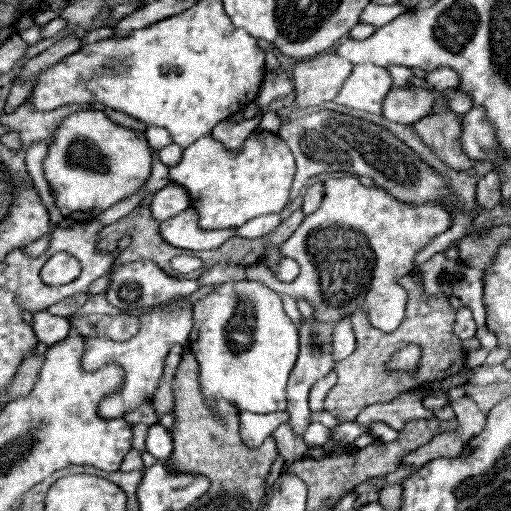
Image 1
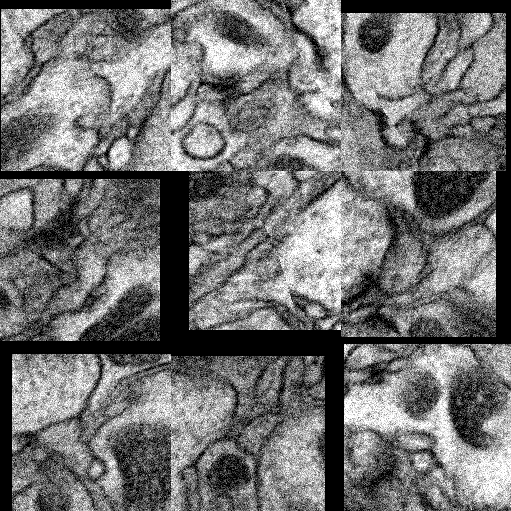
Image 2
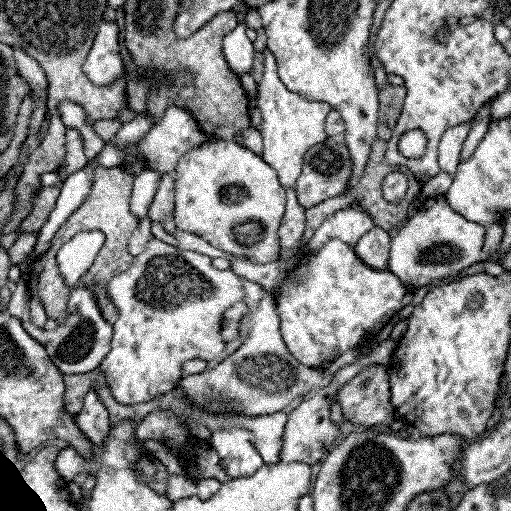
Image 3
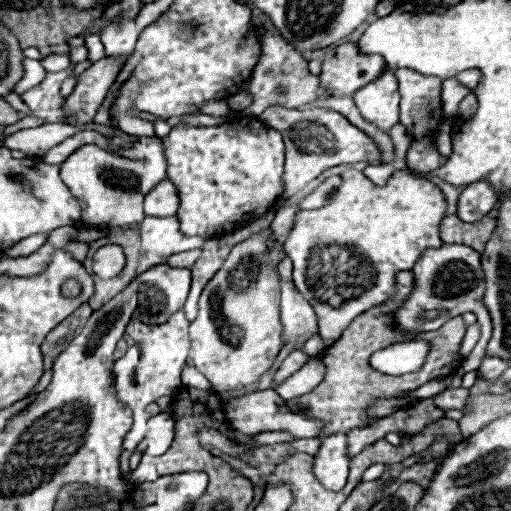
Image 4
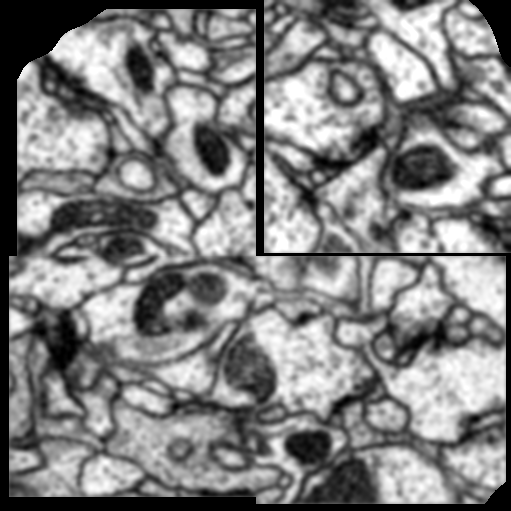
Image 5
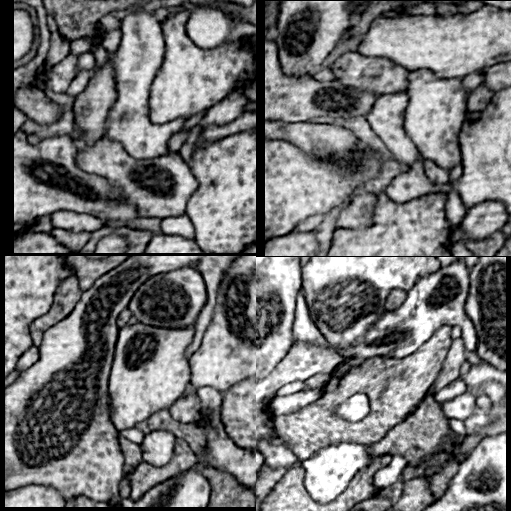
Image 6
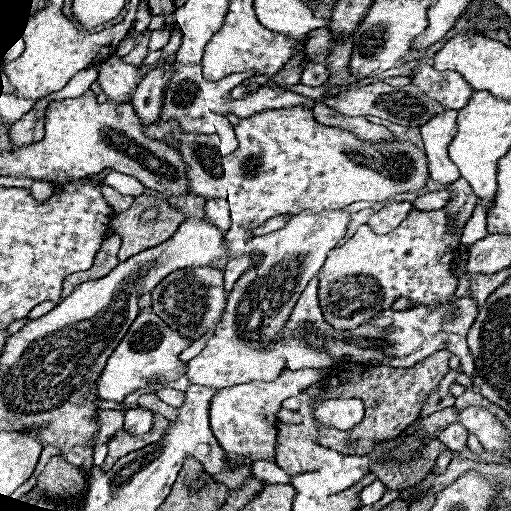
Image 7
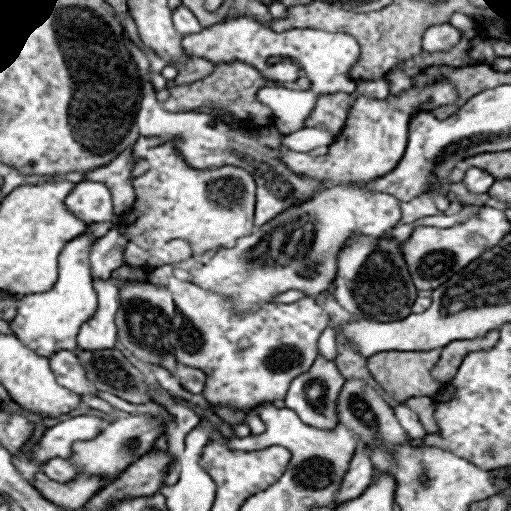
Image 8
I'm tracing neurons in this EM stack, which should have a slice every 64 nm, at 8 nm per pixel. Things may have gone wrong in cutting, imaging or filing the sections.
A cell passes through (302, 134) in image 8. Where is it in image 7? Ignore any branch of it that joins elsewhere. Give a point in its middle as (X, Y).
(304, 379)

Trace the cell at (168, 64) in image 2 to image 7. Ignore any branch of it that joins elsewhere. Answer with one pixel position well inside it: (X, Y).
(152, 349)

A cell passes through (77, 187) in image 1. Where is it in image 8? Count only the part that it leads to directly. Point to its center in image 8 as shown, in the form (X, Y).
(313, 395)

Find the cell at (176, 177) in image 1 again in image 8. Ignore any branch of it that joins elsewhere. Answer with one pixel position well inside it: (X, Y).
(250, 358)

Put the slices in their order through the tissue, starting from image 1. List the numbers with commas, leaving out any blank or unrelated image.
1, 2, 3, 4, 5, 6, 7, 8

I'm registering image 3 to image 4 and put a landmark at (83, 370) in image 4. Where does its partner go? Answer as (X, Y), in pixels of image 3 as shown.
(350, 87)

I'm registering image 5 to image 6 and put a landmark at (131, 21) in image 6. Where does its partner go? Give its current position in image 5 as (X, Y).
(298, 30)

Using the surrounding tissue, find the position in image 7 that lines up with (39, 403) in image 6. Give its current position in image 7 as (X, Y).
(38, 352)

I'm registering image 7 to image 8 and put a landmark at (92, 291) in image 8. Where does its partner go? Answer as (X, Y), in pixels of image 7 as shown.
(458, 173)

